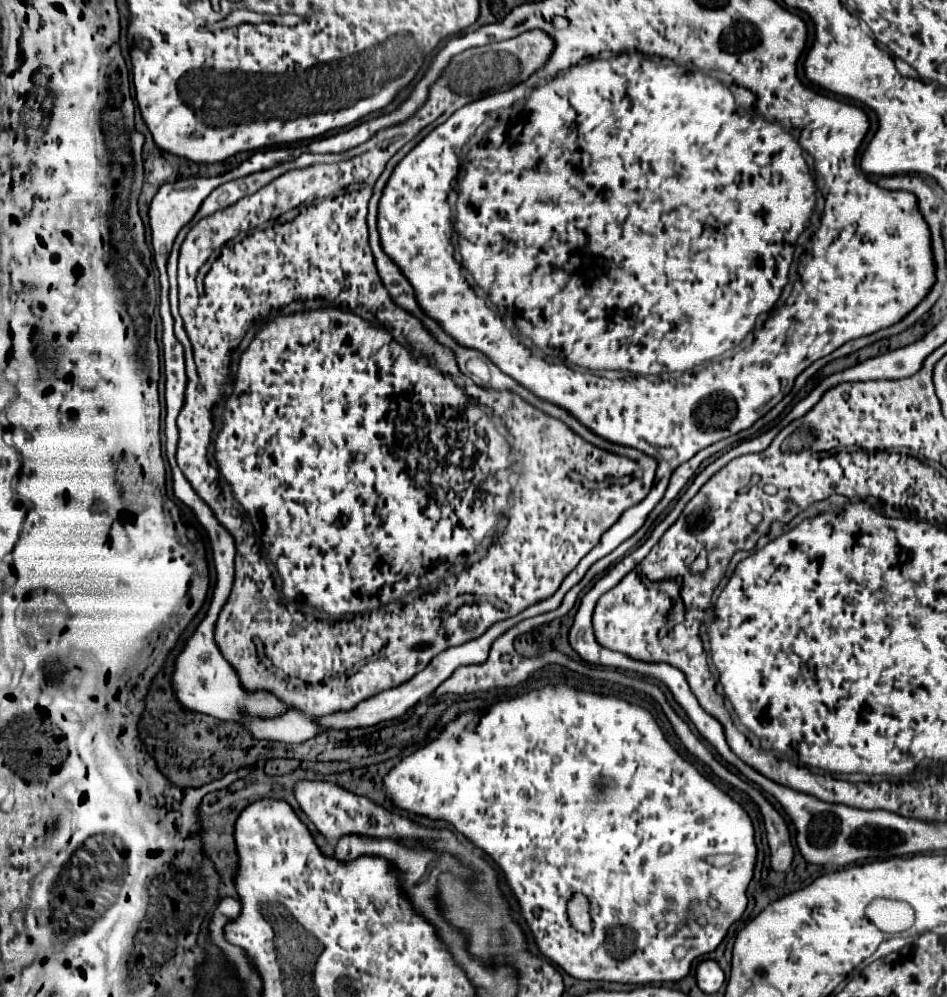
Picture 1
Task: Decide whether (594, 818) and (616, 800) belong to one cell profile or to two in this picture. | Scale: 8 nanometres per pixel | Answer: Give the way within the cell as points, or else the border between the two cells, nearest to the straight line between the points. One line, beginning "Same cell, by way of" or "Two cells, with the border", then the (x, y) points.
Same cell, by way of (606, 806)

